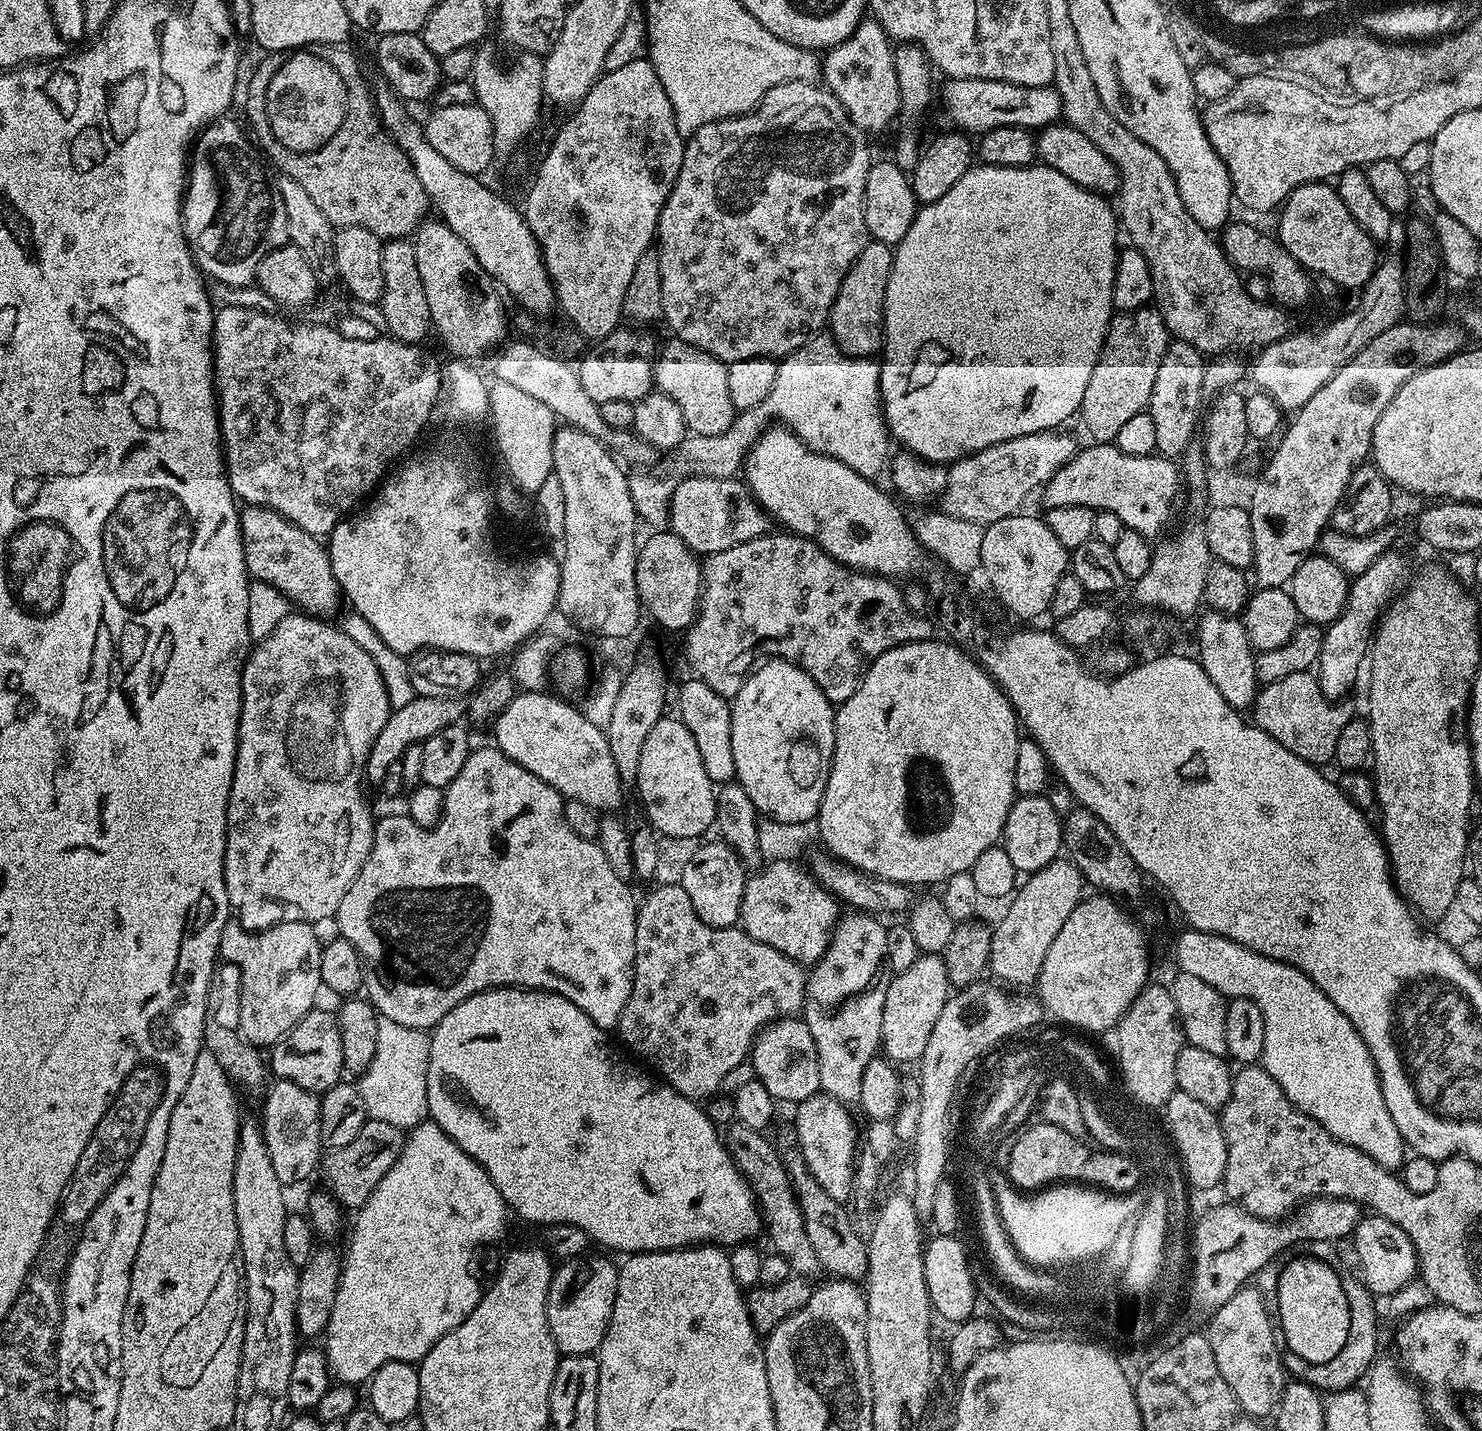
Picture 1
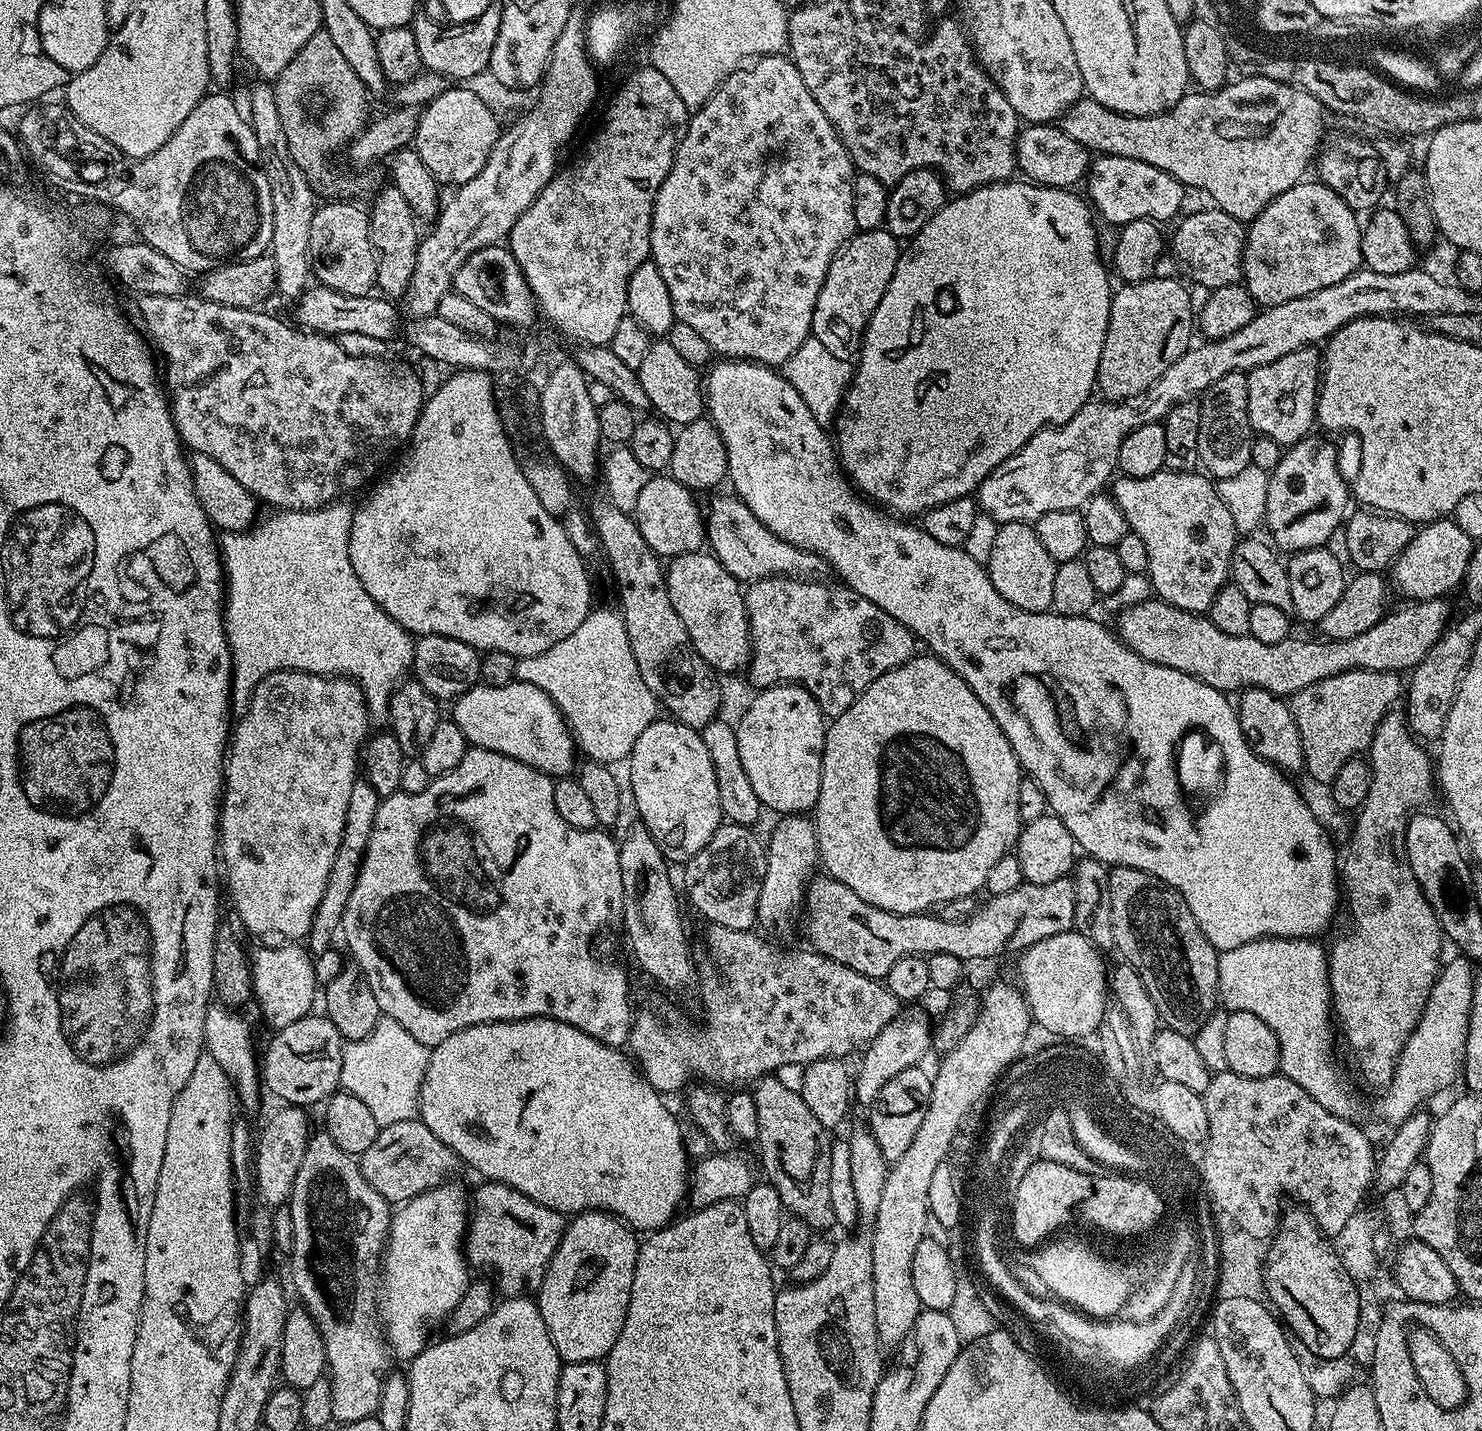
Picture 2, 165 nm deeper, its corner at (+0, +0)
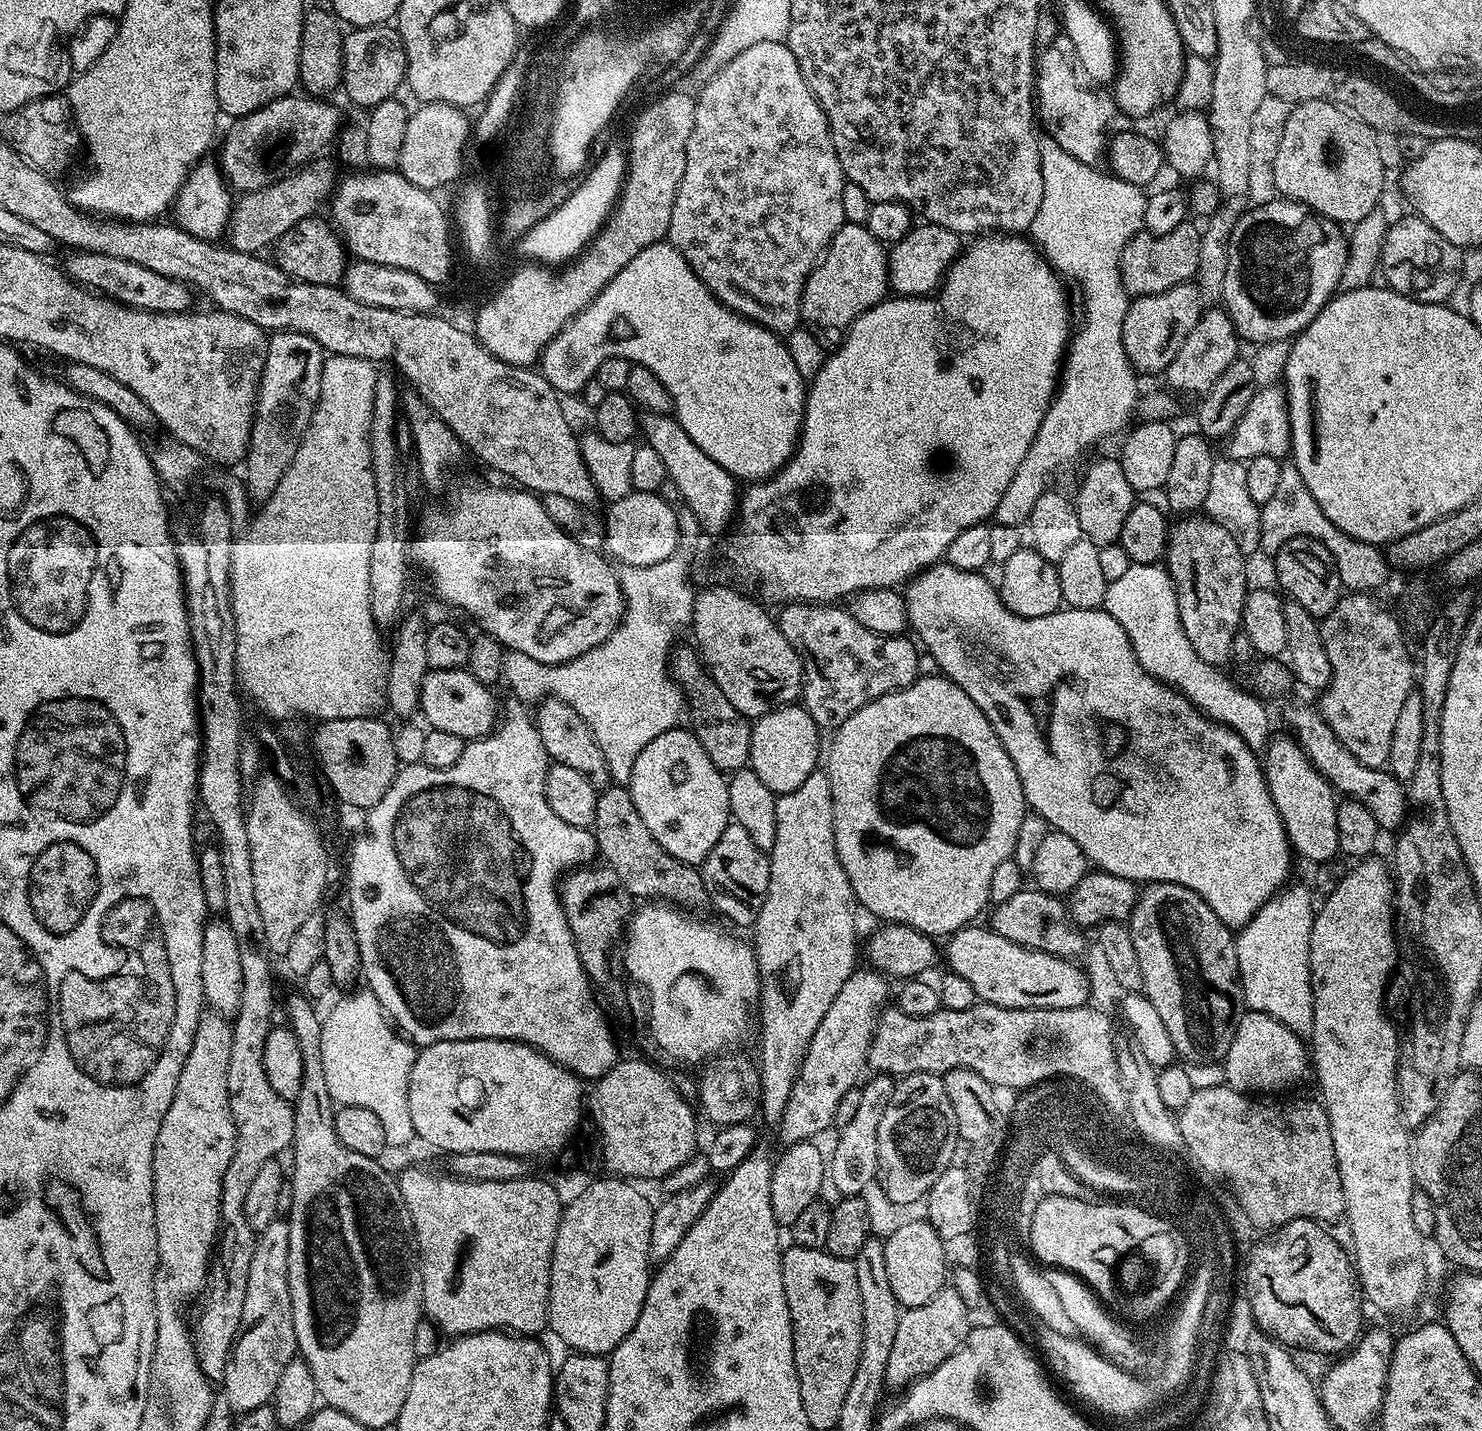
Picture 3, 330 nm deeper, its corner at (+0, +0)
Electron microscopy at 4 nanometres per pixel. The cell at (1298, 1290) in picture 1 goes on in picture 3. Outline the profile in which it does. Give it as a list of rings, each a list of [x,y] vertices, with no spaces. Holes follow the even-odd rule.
[[[1291,1220],[1282,1227],[1269,1231],[1248,1256],[1248,1277],[1243,1291],[1253,1307],[1255,1327],[1260,1327],[1265,1337],[1289,1349],[1317,1348],[1320,1352],[1343,1353],[1355,1345],[1361,1335],[1360,1304],[1362,1293],[1353,1257],[1327,1232],[1323,1223],[1315,1220]]]

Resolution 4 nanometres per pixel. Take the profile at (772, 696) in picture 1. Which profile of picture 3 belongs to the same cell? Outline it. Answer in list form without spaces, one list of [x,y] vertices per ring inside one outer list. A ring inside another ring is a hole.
[[[799,703],[790,704],[787,708],[775,708],[770,714],[755,717],[750,734],[750,754],[748,762],[754,774],[777,794],[798,790],[810,774],[817,771],[822,760],[822,729],[816,725],[814,718]]]

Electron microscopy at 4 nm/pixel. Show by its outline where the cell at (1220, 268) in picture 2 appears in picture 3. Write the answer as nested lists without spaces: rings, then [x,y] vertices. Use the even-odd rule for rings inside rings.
[[[1192,222],[1180,224],[1176,229],[1161,236],[1153,236],[1147,230],[1140,231],[1126,246],[1126,250],[1122,250],[1120,259],[1122,282],[1129,297],[1162,294],[1174,286],[1189,283],[1198,270],[1201,235],[1201,229],[1195,228]]]

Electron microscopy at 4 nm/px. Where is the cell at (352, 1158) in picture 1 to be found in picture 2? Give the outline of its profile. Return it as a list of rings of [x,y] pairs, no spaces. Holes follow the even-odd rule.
[[[419,1118],[394,1122],[381,1128],[378,1138],[374,1138],[371,1146],[358,1159],[366,1182],[370,1182],[370,1186],[374,1186],[374,1190],[378,1190],[378,1194],[382,1194],[382,1198],[386,1198],[393,1206],[406,1204],[418,1194],[437,1188],[439,1184],[455,1177],[452,1175],[456,1167],[462,1164],[450,1146],[443,1144]]]

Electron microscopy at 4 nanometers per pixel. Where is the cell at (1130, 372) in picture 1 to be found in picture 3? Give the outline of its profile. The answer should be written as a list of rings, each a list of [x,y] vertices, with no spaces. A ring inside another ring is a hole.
[[[1195,283],[1179,284],[1168,292],[1150,294],[1149,296],[1135,297],[1129,303],[1126,316],[1122,322],[1122,346],[1126,346],[1126,358],[1130,358],[1137,373],[1160,372],[1163,373],[1174,362],[1179,348],[1186,341],[1187,335],[1193,330],[1202,313],[1200,295]]]

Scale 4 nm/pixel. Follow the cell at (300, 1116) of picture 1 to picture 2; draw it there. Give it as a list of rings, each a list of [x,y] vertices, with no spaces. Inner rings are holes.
[[[280,1106],[280,1109],[269,1118],[264,1124],[264,1129],[259,1129],[258,1139],[254,1144],[254,1186],[257,1195],[261,1196],[263,1203],[269,1209],[276,1209],[287,1205],[292,1199],[294,1190],[294,1178],[298,1174],[298,1166],[302,1166],[302,1154],[306,1154],[306,1146],[310,1135],[308,1128],[308,1116],[303,1107],[300,1106]]]

